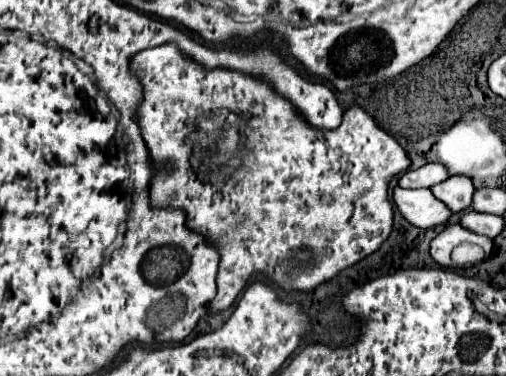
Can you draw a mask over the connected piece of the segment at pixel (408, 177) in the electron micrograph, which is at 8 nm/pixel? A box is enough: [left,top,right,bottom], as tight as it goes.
[398,162,448,188]

